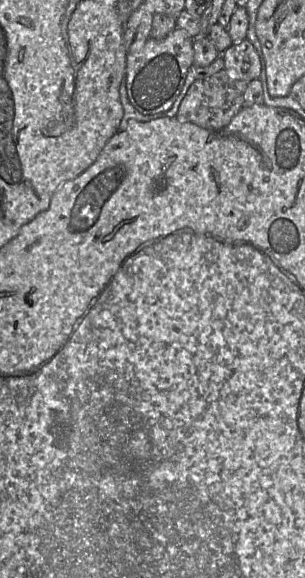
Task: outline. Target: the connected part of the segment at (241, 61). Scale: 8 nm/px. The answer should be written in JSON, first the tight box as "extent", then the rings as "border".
{"extent":[222,38,261,83],"border":[[[247,38],[238,44],[232,44],[222,55],[224,69],[232,78],[247,83],[259,79],[261,74],[259,56]]]}

